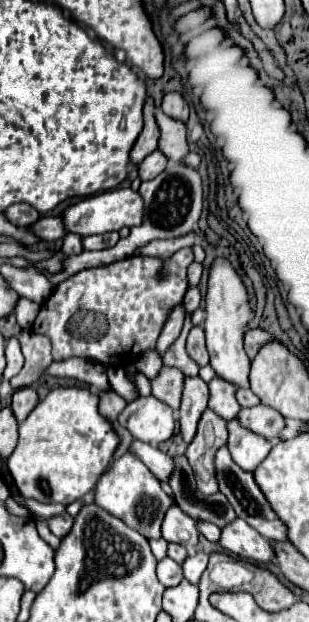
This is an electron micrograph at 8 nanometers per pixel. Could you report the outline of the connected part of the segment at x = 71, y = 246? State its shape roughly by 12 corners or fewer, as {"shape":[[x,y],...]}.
{"shape":[[78,235],[62,239],[62,253],[76,255],[82,251]]}

